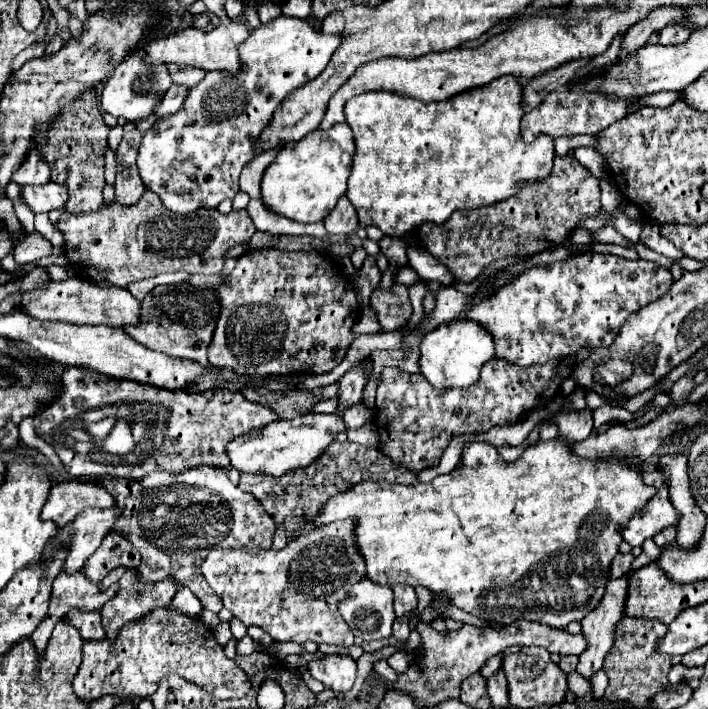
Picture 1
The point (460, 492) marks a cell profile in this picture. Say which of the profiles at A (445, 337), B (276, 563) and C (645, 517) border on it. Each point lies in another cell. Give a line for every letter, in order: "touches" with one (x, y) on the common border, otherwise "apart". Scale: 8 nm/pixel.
A: apart
B: touches (352, 536)
C: touches (641, 508)

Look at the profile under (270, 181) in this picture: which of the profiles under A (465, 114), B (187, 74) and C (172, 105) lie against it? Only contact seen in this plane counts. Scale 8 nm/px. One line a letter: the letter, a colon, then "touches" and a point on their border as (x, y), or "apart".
A: touches (352, 157)
B: apart
C: apart

